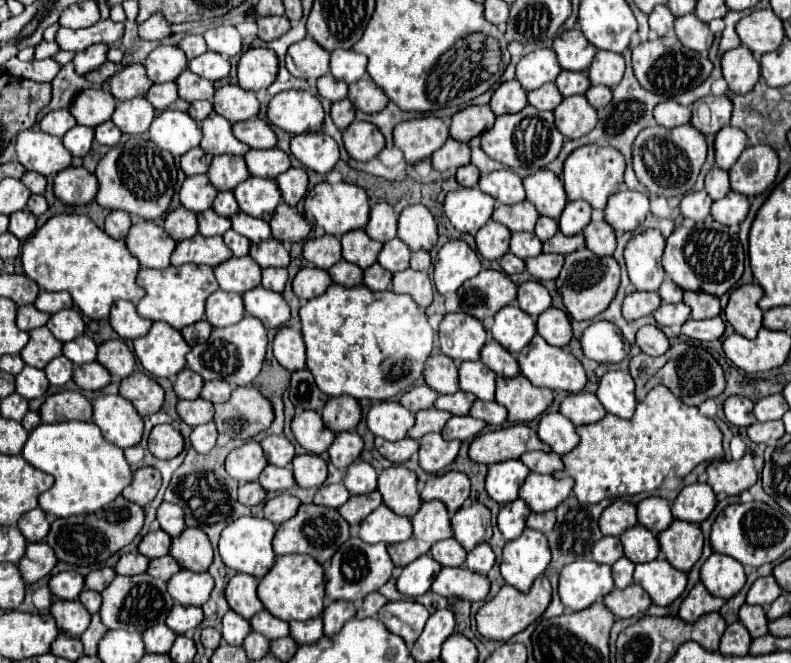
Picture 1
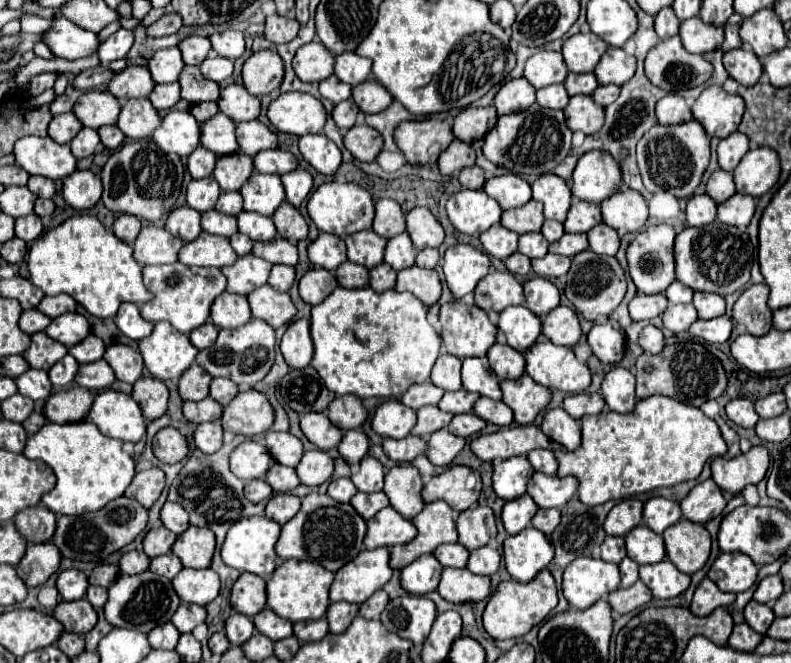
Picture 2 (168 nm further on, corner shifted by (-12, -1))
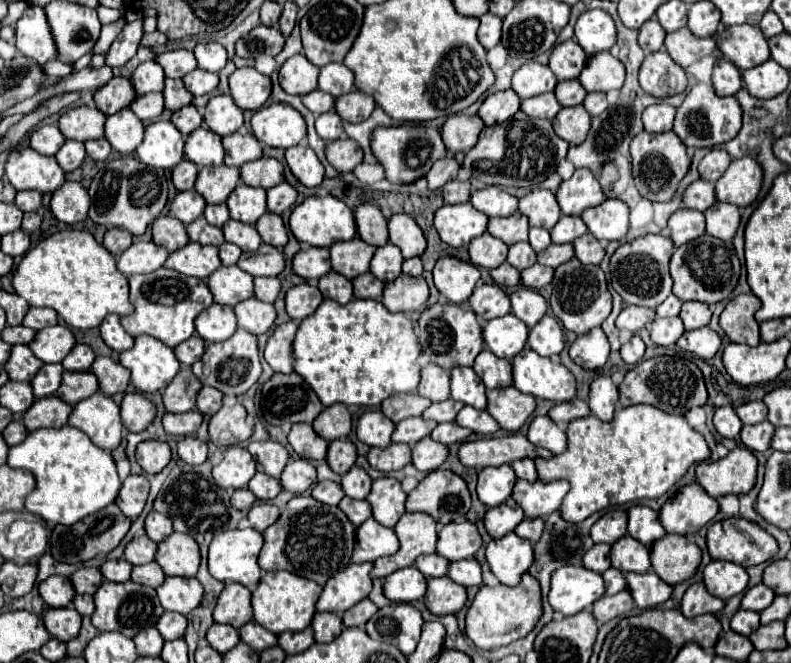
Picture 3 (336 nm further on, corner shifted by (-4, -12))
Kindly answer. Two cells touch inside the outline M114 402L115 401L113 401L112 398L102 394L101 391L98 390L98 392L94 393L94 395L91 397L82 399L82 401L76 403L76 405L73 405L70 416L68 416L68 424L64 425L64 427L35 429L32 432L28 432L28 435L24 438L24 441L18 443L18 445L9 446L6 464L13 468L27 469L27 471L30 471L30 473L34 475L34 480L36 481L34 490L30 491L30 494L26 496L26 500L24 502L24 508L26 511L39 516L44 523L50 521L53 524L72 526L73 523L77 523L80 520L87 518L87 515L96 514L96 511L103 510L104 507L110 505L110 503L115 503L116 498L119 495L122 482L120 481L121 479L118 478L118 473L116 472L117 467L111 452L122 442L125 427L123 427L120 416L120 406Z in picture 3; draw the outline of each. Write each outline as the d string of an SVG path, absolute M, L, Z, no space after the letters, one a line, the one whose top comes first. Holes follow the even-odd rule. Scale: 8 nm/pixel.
M101 391L73 405L68 425L83 431L94 445L112 452L120 445L125 433L120 406Z
M68 424L64 425L64 427L61 428L43 428L35 429L32 432L28 432L28 435L24 438L24 441L18 443L18 445L9 446L6 464L8 464L9 467L13 468L27 469L27 471L30 471L30 473L34 475L36 485L34 487L34 490L30 491L30 494L26 496L24 508L26 511L39 516L44 523L50 521L53 524L72 526L73 523L77 523L80 520L87 518L87 515L96 514L96 511L103 510L104 507L110 505L110 503L115 503L122 485L122 482L120 481L121 479L118 478L118 473L116 472L117 467L111 452L105 451L105 449L100 449L100 447L97 447L97 445L94 445L94 443L90 441L86 433L83 433L83 431L79 431L79 429L76 429Z

